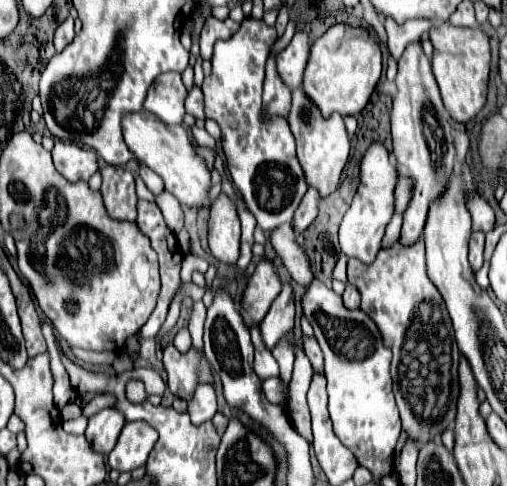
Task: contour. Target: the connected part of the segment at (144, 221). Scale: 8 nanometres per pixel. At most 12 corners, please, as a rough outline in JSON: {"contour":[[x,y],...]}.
{"contour":[[155,202],[135,224],[159,256],[161,292],[141,338],[153,338],[181,288],[183,252]]}

